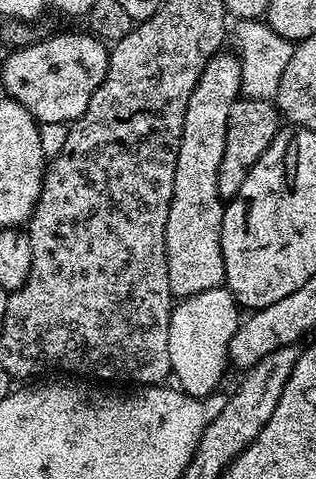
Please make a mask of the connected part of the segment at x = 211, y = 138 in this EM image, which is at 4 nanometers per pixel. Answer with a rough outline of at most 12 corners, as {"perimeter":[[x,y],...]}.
{"perimeter":[[218,53],[187,101],[167,213],[178,300],[225,282],[217,182],[236,54]]}

